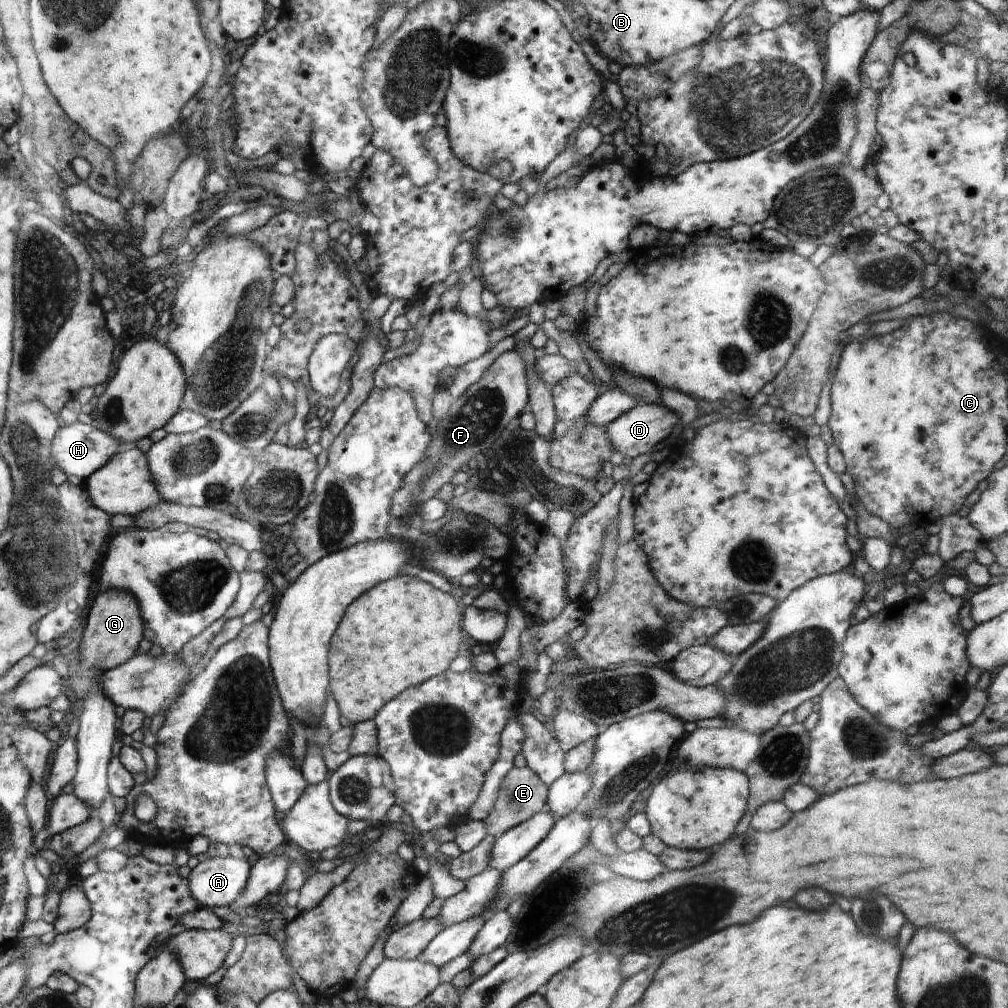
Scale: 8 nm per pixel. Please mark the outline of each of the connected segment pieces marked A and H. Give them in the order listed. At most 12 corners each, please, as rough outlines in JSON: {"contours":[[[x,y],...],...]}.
{"contours":[[[208,857],[187,877],[198,905],[227,913],[248,863]],[[65,424],[52,458],[85,480],[122,449],[94,425]]]}

